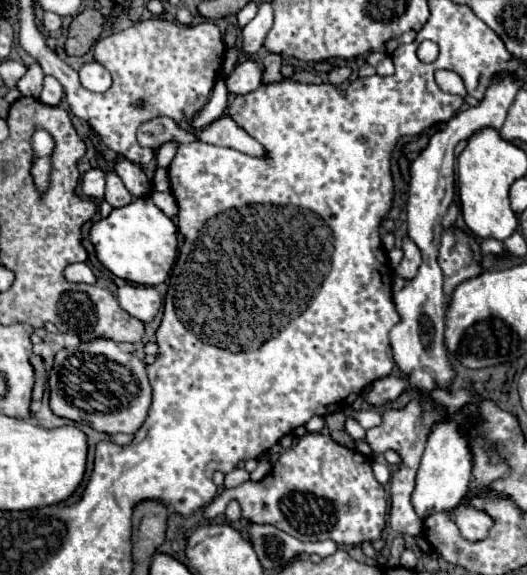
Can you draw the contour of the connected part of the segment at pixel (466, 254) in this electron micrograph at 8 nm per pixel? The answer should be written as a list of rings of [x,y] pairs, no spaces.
[[[455,226],[441,232],[437,262],[441,264],[445,276],[443,290],[447,298],[461,282],[471,280],[483,272],[483,254],[477,238]]]

